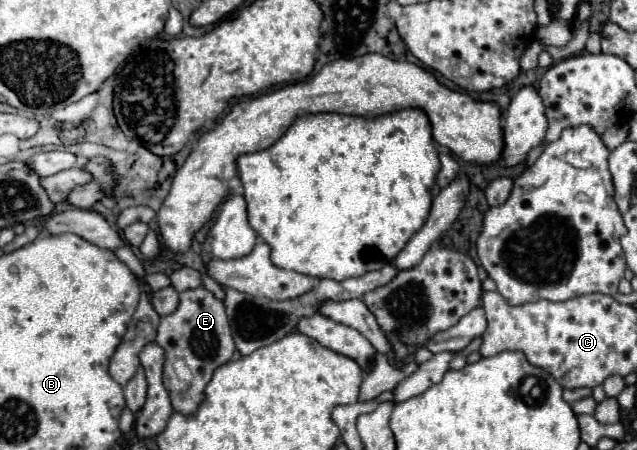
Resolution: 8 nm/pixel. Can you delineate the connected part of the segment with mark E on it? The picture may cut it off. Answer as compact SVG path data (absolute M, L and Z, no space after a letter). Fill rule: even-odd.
M202 286L180 292L178 308L172 314L160 318L160 326L158 326L154 344L158 344L164 350L164 388L170 394L174 412L180 412L180 414L196 412L196 406L200 406L200 402L204 400L204 386L208 386L208 382L212 380L214 370L226 364L236 350L224 304L216 300ZM178 360L182 360L188 370L192 370L190 382L178 376L176 372Z

